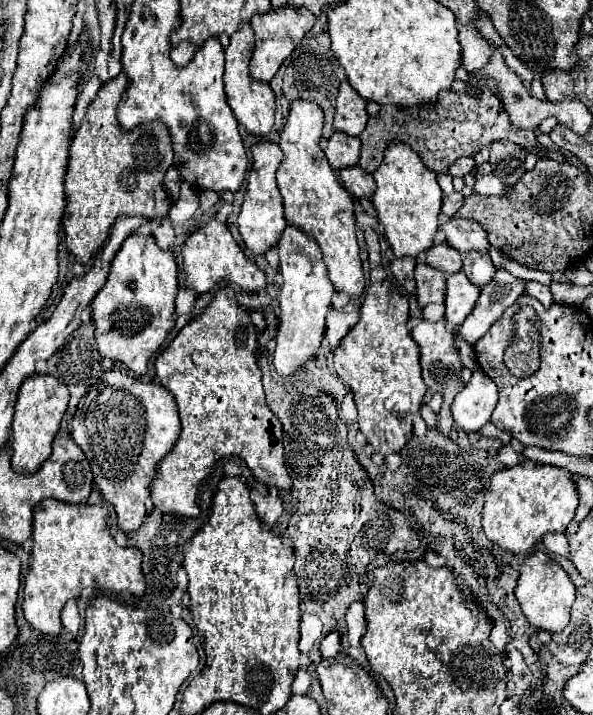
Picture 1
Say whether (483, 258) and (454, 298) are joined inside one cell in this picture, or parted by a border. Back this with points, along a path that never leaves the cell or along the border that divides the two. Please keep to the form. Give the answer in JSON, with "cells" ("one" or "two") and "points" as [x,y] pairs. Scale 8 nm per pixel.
{"cells":"two","points":[[462,270],[465,272],[465,275],[467,275],[467,277],[469,278],[469,281],[471,281],[473,285],[476,285],[480,290]]}

